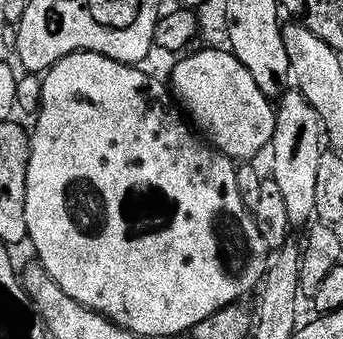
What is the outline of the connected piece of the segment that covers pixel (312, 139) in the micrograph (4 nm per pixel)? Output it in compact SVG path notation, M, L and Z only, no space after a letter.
M290 89L276 104L275 110L277 124L271 144L271 152L273 151L271 177L275 185L279 185L279 194L283 197L283 206L287 208L290 228L305 229L310 226L311 220L317 213L315 189L319 186L319 157L323 153L321 118L296 89Z

